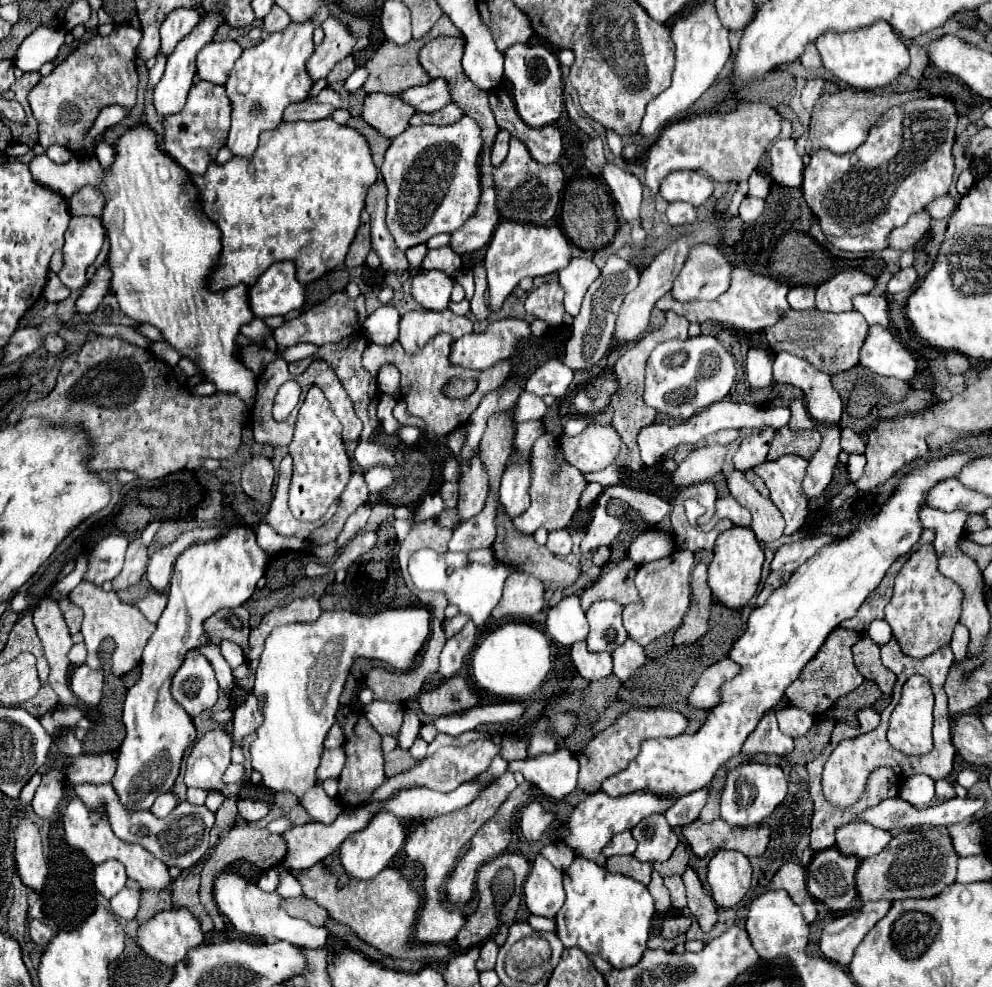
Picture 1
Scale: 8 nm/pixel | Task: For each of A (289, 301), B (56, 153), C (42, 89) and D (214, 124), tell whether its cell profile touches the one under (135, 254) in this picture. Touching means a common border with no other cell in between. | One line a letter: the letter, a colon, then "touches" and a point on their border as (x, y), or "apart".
A: touches (249, 303)
B: touches (56, 162)
C: touches (83, 155)
D: touches (178, 164)

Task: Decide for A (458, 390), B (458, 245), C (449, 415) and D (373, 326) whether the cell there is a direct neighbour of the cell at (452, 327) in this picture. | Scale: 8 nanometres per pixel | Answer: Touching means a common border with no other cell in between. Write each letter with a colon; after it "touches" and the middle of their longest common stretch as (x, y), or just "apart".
A: apart
B: apart
C: touches (426, 342)
D: touches (398, 326)

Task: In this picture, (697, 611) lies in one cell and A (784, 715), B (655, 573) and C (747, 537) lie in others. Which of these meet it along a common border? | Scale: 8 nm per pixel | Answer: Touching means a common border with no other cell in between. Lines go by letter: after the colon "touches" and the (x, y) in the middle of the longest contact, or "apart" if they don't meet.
A: apart
B: touches (690, 598)
C: touches (710, 591)

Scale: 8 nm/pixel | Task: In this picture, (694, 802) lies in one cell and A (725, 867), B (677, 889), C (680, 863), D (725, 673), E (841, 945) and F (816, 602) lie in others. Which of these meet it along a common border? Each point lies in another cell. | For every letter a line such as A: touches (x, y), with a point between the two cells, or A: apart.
A: apart
B: apart
C: apart
D: apart
E: apart
F: touches (693, 791)

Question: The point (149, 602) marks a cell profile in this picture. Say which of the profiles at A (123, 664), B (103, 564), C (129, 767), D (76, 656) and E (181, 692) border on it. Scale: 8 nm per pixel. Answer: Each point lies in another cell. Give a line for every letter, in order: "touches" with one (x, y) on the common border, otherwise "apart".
A: touches (143, 615)
B: apart
C: touches (164, 608)
D: apart
E: apart

